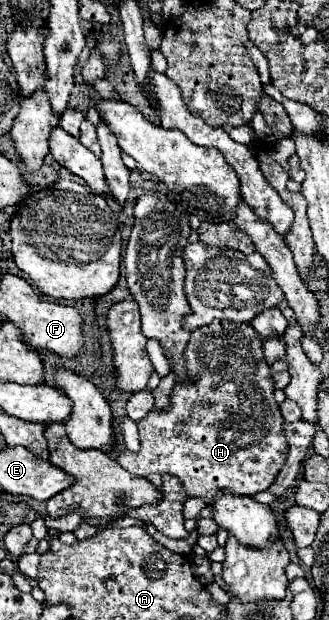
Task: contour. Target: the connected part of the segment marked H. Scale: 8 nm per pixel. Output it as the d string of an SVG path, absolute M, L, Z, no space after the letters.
M212 322L196 328L186 348L186 362L190 372L198 372L198 384L194 384L194 388L176 384L172 406L164 412L152 410L138 422L142 450L136 454L128 450L122 452L118 464L132 474L174 474L182 480L188 496L198 496L208 504L218 490L230 490L244 496L268 490L286 460L286 438L282 436L284 418L274 400L274 384L266 368L258 332L254 332L250 324L238 322Z

